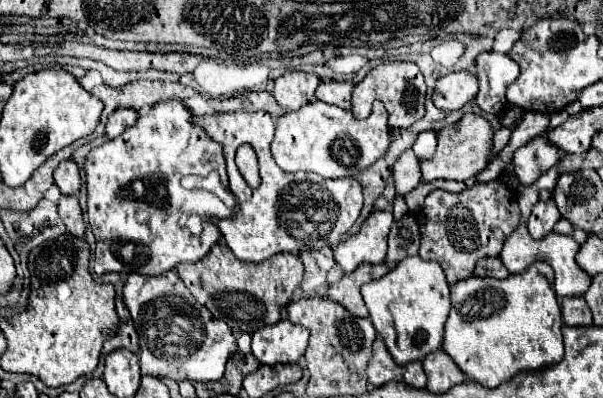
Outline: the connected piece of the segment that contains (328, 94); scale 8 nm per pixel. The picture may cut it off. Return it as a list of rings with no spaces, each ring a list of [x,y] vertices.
[[[322,82],[316,90],[316,98],[326,104],[334,104],[344,110],[350,110],[352,108],[352,88],[354,86],[350,82]]]

